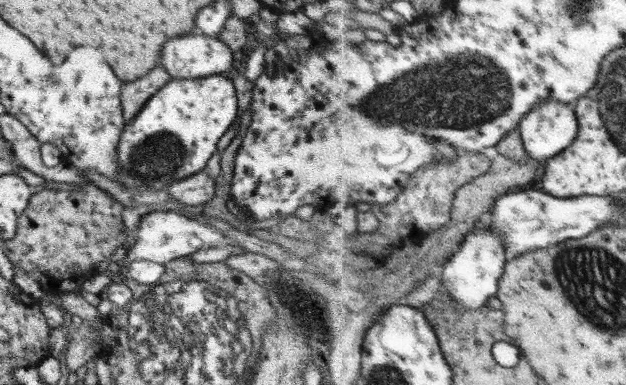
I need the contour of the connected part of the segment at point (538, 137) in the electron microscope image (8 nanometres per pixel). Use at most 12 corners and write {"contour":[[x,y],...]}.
{"contour":[[551,98],[520,129],[529,157],[562,154],[580,130],[576,104]]}

